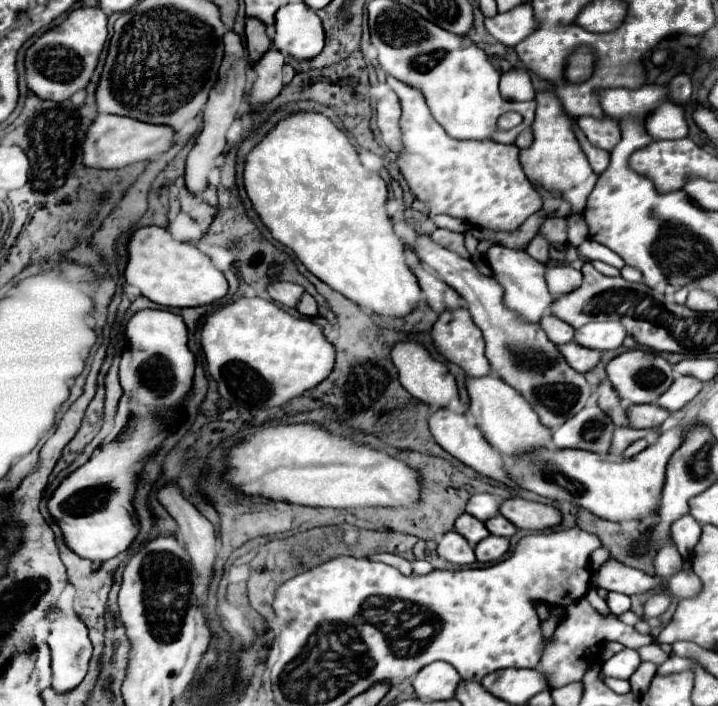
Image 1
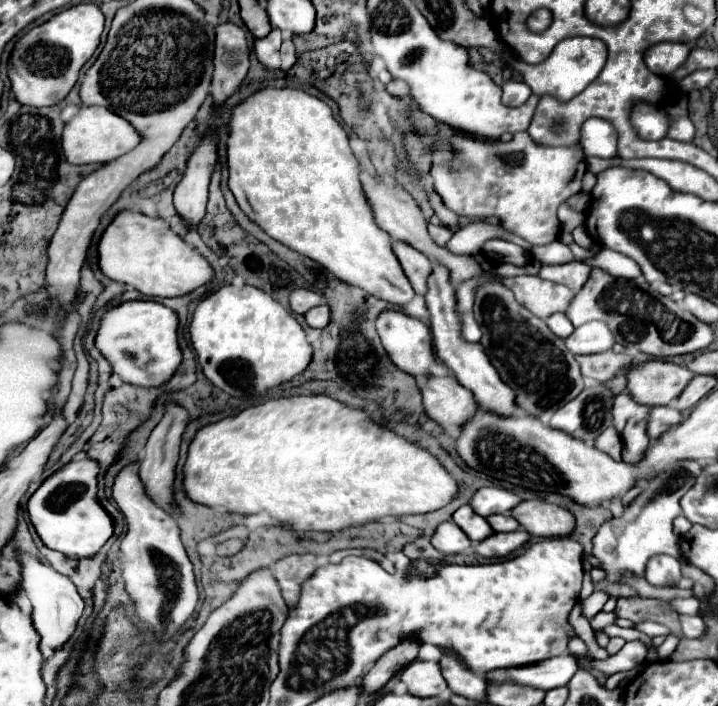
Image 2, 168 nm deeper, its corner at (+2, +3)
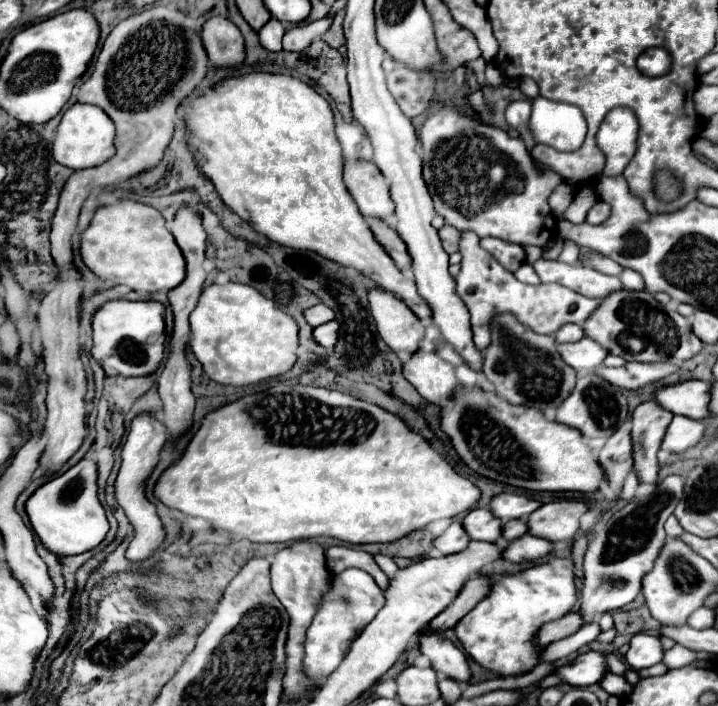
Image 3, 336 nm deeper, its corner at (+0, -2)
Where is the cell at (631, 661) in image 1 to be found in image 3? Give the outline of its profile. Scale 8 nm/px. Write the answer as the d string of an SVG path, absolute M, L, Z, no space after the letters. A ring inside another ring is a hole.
M636 634L630 640L630 650L626 652L626 660L634 670L642 670L648 666L654 666L658 662L662 662L664 656L664 648L658 636L650 636L650 634Z

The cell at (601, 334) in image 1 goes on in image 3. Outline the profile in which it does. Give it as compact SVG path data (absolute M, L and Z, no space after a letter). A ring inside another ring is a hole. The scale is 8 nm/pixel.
M582 338L574 344L558 344L558 352L562 360L576 372L596 370L608 356L608 352L602 346L596 346L596 342L592 342L590 338Z

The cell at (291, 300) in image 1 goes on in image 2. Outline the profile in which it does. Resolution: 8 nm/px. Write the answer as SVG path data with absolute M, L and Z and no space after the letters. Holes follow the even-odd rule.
M294 289L290 293L290 309L294 313L306 313L314 305L322 305L322 303L324 303L324 297L310 289Z

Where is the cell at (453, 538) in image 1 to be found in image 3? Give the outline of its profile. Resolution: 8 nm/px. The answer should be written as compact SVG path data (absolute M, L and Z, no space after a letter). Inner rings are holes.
M452 522L450 528L434 540L434 548L440 554L456 554L462 552L470 542L470 536L464 532L464 526L460 522Z

